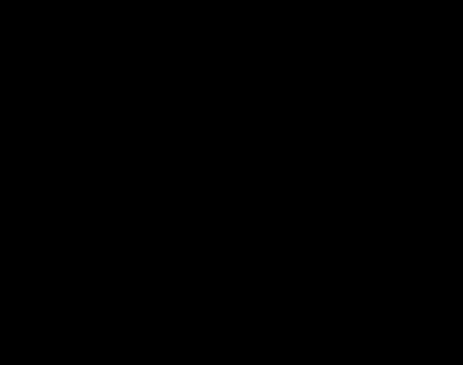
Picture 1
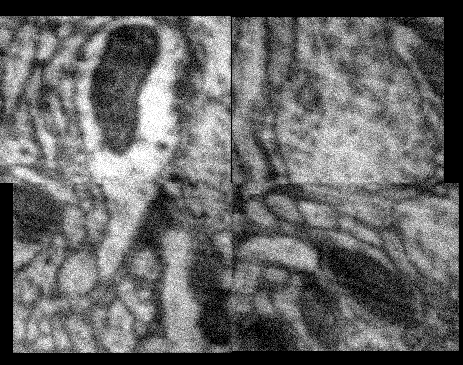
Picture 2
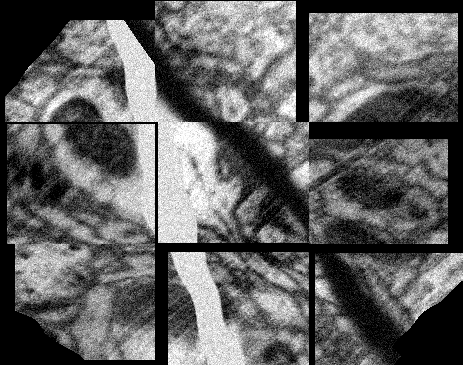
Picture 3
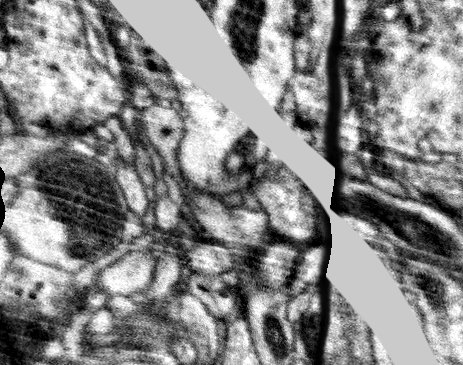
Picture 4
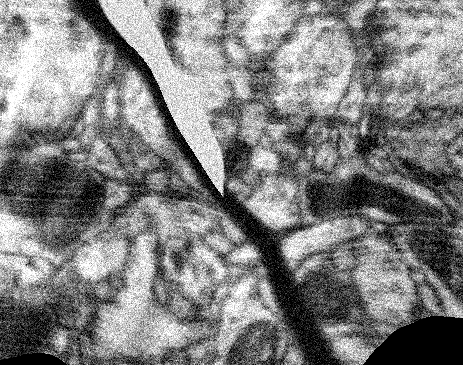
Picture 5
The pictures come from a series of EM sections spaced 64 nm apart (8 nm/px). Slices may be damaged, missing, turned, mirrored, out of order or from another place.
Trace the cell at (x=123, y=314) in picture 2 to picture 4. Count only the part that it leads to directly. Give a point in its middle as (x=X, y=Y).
(x=204, y=335)

